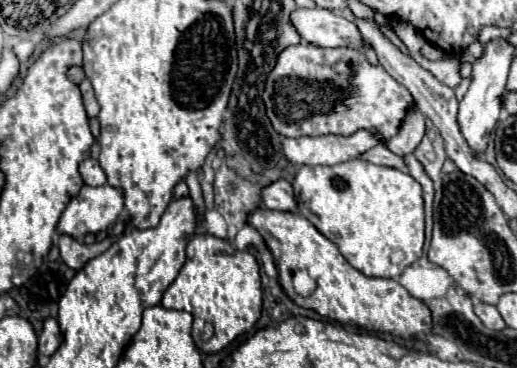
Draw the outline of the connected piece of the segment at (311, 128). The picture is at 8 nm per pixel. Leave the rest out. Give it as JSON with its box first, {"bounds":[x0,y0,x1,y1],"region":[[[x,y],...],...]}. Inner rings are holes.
{"bounds":[262,44,414,144],"region":[[[316,44],[288,46],[278,54],[276,66],[266,78],[262,100],[274,130],[282,136],[352,136],[358,130],[368,130],[384,144],[400,132],[404,116],[414,106],[414,96],[408,88],[398,84],[382,64],[370,64],[364,52],[356,48],[322,48]]]}

